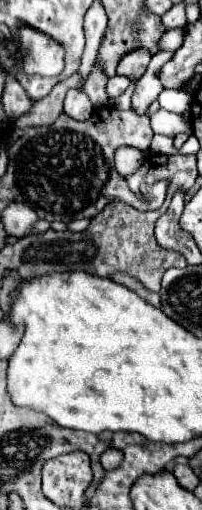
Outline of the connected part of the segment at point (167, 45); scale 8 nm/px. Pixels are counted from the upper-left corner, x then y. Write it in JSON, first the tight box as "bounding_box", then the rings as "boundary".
{"bounding_box":[159,28,183,50],"boundary":[[[183,28],[167,30],[159,40],[159,50],[177,50],[183,44]]]}

